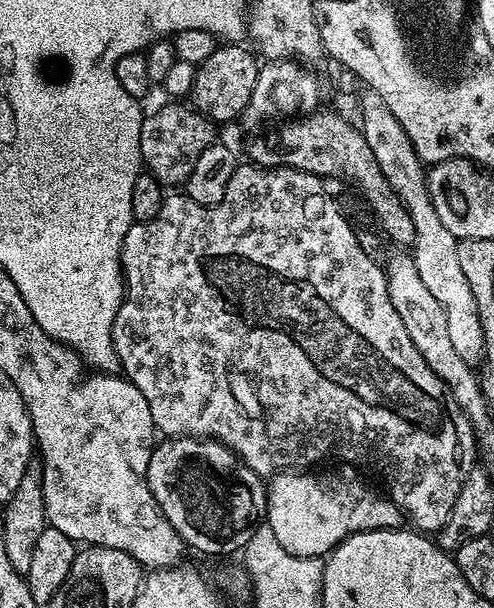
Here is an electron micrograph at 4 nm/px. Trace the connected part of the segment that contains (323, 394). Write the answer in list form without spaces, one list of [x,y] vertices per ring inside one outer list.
[[[252,162],[238,163],[235,174],[231,174],[231,182],[227,182],[227,194],[223,194],[223,202],[219,202],[210,208],[204,208],[199,202],[195,202],[189,196],[178,194],[178,196],[166,195],[159,206],[159,214],[155,218],[135,222],[127,230],[123,238],[121,247],[121,275],[125,282],[125,298],[119,306],[119,314],[115,314],[115,326],[113,327],[113,349],[117,355],[117,363],[125,379],[147,398],[147,406],[151,406],[151,418],[153,427],[158,433],[169,438],[179,436],[196,436],[198,438],[208,438],[218,440],[220,444],[228,446],[234,454],[238,456],[248,468],[255,470],[255,474],[262,478],[272,478],[279,472],[286,470],[305,470],[310,466],[317,466],[320,460],[329,460],[334,456],[337,460],[342,460],[345,464],[358,464],[361,468],[366,468],[369,472],[374,472],[379,479],[385,483],[384,491],[387,493],[393,505],[399,509],[406,521],[409,520],[414,529],[422,534],[436,534],[447,522],[451,514],[451,506],[455,506],[455,498],[459,498],[459,490],[467,482],[465,471],[473,464],[473,452],[475,453],[475,441],[473,438],[473,428],[469,425],[469,420],[462,414],[461,407],[455,403],[449,391],[445,388],[445,383],[423,362],[423,354],[415,350],[415,342],[411,342],[411,334],[407,334],[407,329],[403,327],[403,322],[399,319],[399,313],[395,311],[395,306],[391,306],[391,294],[387,294],[387,277],[382,265],[376,264],[363,252],[358,240],[358,233],[353,232],[347,217],[341,213],[341,208],[329,197],[329,192],[325,189],[326,181],[320,176],[312,176],[303,170],[294,168],[263,168]]]

